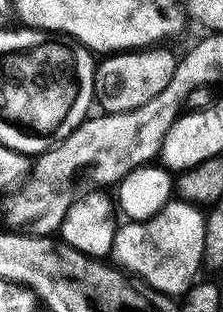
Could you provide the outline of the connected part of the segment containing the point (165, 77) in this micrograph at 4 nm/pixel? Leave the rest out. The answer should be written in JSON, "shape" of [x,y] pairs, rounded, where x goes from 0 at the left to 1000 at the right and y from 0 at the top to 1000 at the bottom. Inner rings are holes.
{"shape":[[[722,144],[682,157],[583,157],[538,170],[489,170],[417,221],[417,311],[457,359],[511,369],[570,362],[659,337],[677,311],[713,311],[767,260],[794,218],[798,179],[771,176]]]}

